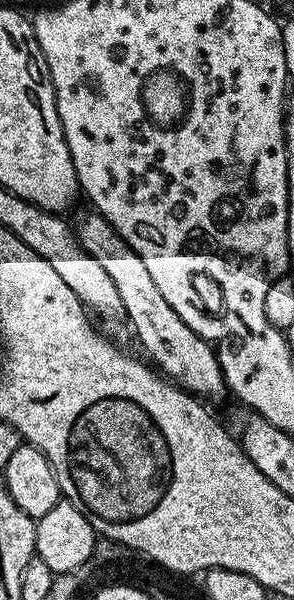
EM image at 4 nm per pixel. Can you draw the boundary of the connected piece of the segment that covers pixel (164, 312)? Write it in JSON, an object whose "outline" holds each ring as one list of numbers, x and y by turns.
{"outline":[[97,210,89,211,76,223,78,244,82,251,96,258,96,262,100,262,100,266,104,266,104,270,108,272,108,278,112,278,112,283,120,294,120,302,124,302,125,319,130,320,143,350,154,359,153,367,177,387,199,398,227,395,226,380,222,377,215,345,209,340,201,340,195,332,188,330,188,326,184,326,176,310,172,310,164,294,160,294,152,274,148,274,148,266,144,266,132,246,128,246,128,242,120,238,118,231]]}

